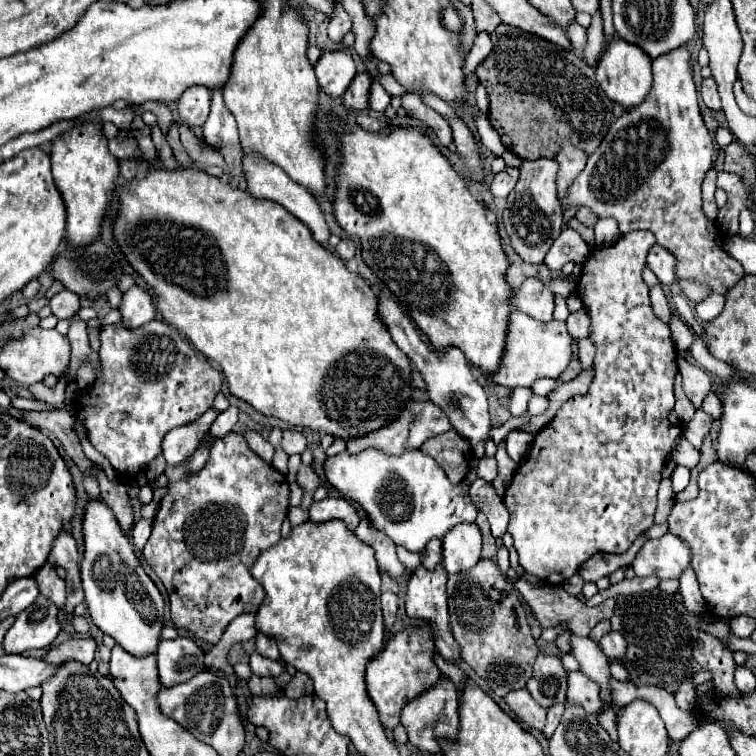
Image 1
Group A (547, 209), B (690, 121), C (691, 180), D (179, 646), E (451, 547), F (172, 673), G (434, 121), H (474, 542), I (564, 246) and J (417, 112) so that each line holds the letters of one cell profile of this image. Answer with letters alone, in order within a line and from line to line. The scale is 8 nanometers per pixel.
A
B C
D F
E H
G J
I

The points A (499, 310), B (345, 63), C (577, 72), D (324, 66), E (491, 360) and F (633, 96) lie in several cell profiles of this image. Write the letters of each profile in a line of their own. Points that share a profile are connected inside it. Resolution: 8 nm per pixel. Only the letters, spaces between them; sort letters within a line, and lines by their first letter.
A E
B D
C
F

